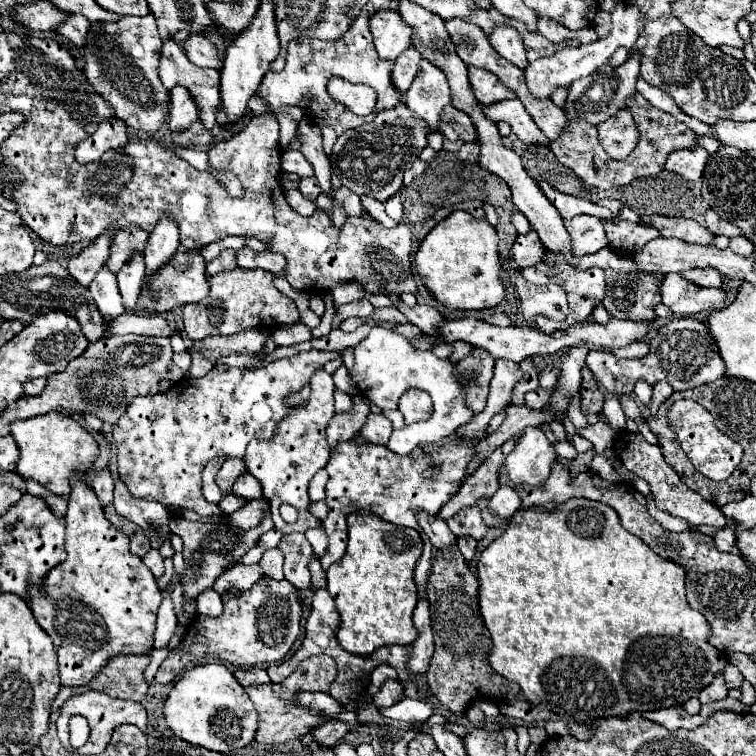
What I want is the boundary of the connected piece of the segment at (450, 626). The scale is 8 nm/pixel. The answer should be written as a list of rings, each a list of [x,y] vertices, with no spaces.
[[[453,545],[449,553],[437,551],[427,579],[431,625],[435,633],[435,655],[427,669],[427,683],[431,695],[455,715],[465,715],[469,705],[481,699],[511,703],[519,695],[519,685],[495,673],[487,661],[491,637],[479,613],[477,589],[477,577],[469,571],[457,545]]]

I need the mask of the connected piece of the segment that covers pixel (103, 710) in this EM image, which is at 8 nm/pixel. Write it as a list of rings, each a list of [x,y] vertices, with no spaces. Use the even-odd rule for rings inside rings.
[[[81,693],[81,695],[73,695],[63,705],[61,715],[59,715],[59,719],[57,719],[55,725],[57,725],[57,731],[59,731],[61,743],[69,751],[75,751],[79,755],[93,755],[93,753],[102,753],[106,749],[115,727],[119,727],[123,723],[131,723],[131,725],[139,727],[141,731],[145,731],[147,729],[147,711],[143,709],[143,705],[141,703],[133,703],[131,700],[109,697],[109,695],[104,693]],[[71,715],[83,715],[83,717],[87,717],[89,727],[91,727],[91,737],[85,743],[85,747],[81,747],[81,749],[71,749],[71,745],[69,745],[69,717]]]

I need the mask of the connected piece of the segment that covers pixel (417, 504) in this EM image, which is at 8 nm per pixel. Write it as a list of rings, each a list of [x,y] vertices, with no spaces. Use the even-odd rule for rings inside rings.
[[[451,435],[441,443],[429,447],[417,447],[409,455],[397,455],[383,445],[367,443],[363,437],[353,437],[341,441],[327,463],[327,505],[329,513],[325,517],[325,531],[329,537],[329,547],[321,557],[321,567],[327,571],[331,563],[337,563],[345,555],[347,547],[347,515],[359,509],[377,513],[389,523],[403,527],[419,527],[415,513],[427,511],[437,515],[439,509],[457,493],[459,483],[465,477],[467,463],[475,455],[475,443],[471,439],[461,439]]]

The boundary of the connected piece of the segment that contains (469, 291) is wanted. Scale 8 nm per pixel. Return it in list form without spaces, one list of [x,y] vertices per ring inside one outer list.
[[[453,211],[429,231],[415,253],[415,269],[433,297],[449,309],[491,309],[503,301],[497,233],[485,219],[473,219],[465,211]]]

